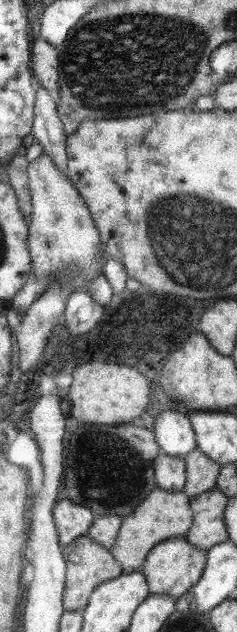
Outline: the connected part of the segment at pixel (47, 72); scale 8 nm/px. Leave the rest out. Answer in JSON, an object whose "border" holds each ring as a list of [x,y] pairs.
{"border":[[[36,38],[31,44],[31,70],[36,82],[49,92],[58,91],[58,53],[55,47]]]}

